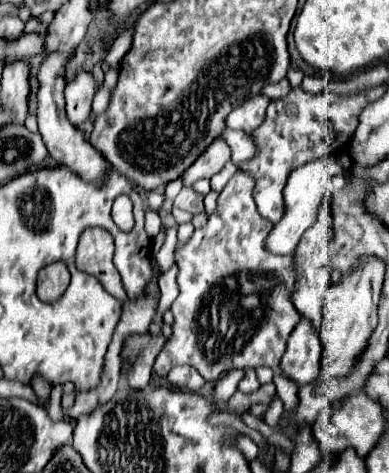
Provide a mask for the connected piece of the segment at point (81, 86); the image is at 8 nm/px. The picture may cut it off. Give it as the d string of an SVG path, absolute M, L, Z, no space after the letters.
M80 71L74 81L66 85L66 113L70 123L80 125L92 111L92 99L98 91L98 81L90 71Z

